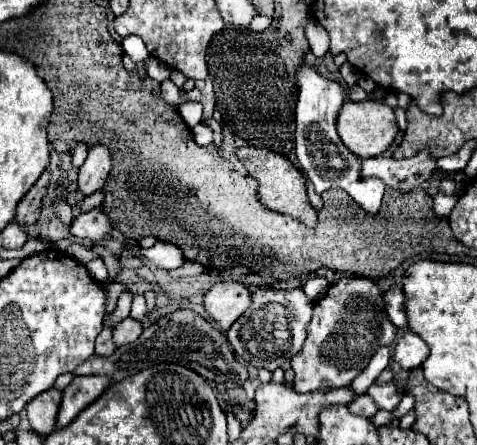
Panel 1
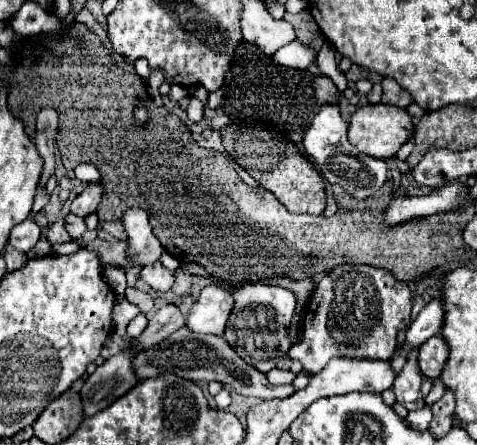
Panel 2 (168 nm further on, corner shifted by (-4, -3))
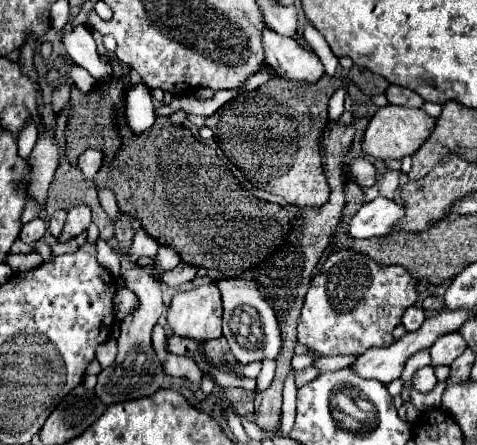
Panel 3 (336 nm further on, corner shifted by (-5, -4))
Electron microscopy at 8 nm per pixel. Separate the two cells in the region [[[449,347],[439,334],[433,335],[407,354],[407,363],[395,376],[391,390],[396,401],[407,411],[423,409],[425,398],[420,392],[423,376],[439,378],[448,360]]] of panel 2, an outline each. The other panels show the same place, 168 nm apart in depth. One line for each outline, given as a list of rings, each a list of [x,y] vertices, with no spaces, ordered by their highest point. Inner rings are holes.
[[[439,334],[433,335],[417,347],[417,366],[427,378],[439,378],[448,360],[449,347]]]
[[[415,348],[407,354],[407,363],[395,376],[391,388],[396,401],[409,412],[423,409],[425,406],[425,398],[420,392],[422,377],[423,374],[417,366],[417,348]]]

